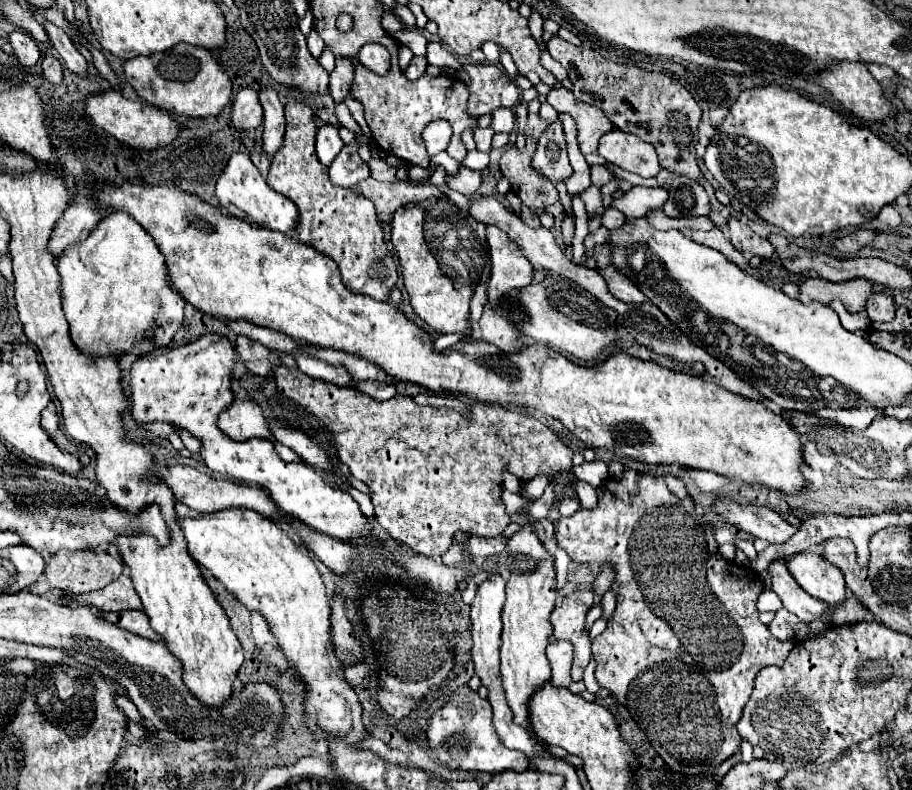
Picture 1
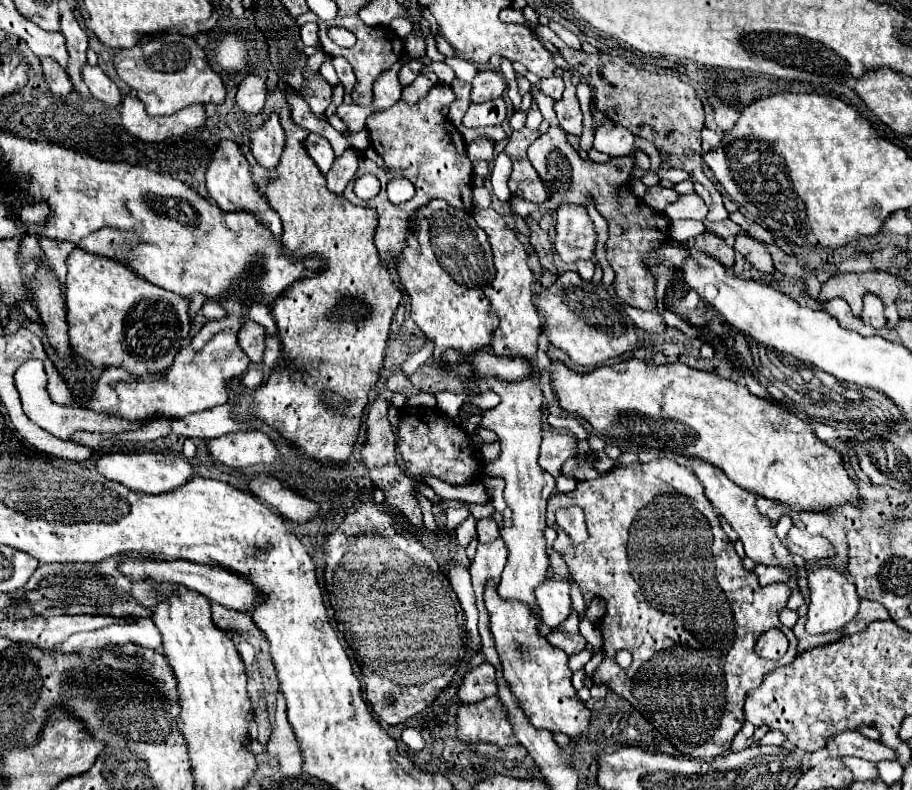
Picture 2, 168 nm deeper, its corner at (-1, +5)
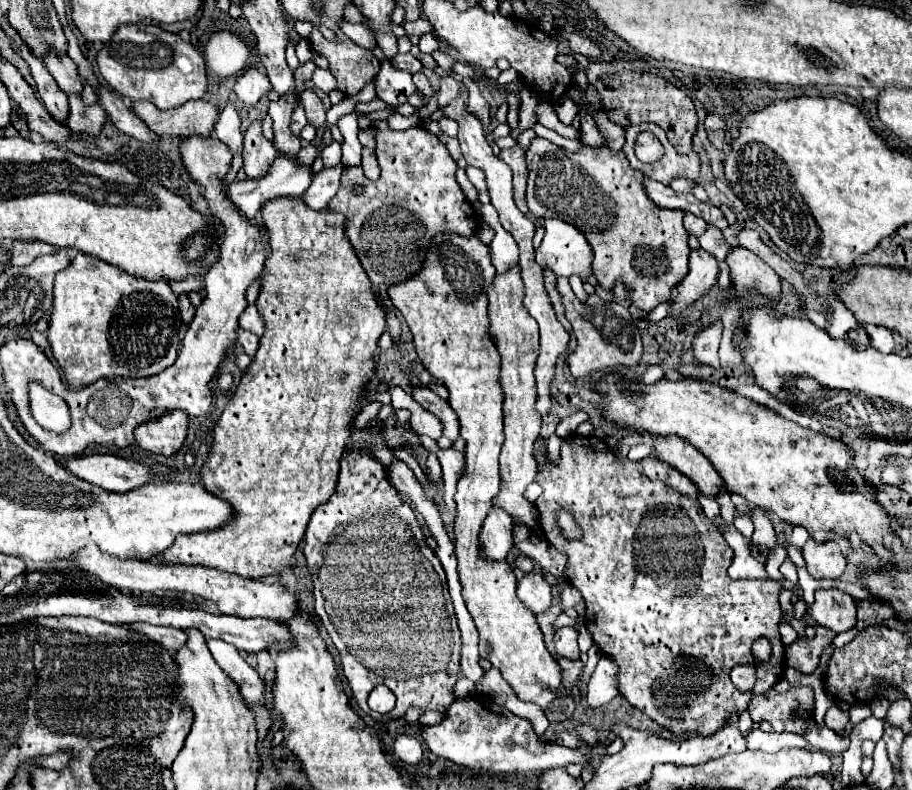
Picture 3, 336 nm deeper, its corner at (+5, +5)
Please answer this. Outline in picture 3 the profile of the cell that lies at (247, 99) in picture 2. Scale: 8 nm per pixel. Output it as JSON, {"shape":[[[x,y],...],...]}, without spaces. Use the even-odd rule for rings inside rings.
{"shape":[[[248,70],[234,84],[234,92],[244,106],[254,106],[264,94],[268,94],[270,88],[272,88],[272,84],[270,84],[268,76],[258,70]]]}

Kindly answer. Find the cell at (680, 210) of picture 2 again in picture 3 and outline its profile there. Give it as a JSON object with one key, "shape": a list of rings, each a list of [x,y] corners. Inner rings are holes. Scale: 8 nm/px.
{"shape":[[[686,212],[686,214],[684,214],[684,228],[686,228],[690,234],[700,236],[702,230],[706,230],[706,222],[704,222],[704,218],[700,218],[700,216],[692,214],[692,212]]]}

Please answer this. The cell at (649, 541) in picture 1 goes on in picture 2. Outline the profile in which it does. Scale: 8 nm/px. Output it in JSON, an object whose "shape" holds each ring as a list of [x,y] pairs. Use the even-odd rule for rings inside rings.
{"shape":[[[670,458],[616,466],[612,474],[596,480],[578,480],[576,488],[568,494],[552,492],[546,520],[548,526],[558,532],[554,548],[564,552],[572,578],[584,592],[594,592],[606,602],[606,612],[600,620],[604,660],[594,674],[594,682],[606,684],[618,696],[626,698],[682,754],[692,758],[724,754],[744,724],[746,694],[760,686],[764,674],[796,658],[798,640],[778,618],[780,610],[786,608],[792,588],[788,584],[760,586],[758,576],[742,568],[742,560],[720,528],[718,514],[708,502],[700,480],[692,470]],[[574,504],[584,508],[590,536],[584,544],[568,548],[568,536],[556,524],[554,512]],[[770,628],[782,630],[790,640],[786,656],[776,662],[764,660],[754,652],[760,632]],[[618,650],[628,650],[632,654],[632,664],[628,668],[616,664],[614,654]]]}

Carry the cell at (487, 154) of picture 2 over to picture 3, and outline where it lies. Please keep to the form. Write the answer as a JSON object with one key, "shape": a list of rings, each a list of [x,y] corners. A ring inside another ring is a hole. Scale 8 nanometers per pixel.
{"shape":[[[466,166],[466,174],[470,178],[470,182],[476,186],[476,190],[486,190],[486,178],[482,174],[482,170],[478,170],[476,166]]]}

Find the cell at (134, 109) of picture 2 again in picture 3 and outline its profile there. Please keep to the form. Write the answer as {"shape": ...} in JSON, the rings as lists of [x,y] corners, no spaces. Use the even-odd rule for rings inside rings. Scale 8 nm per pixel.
{"shape":[[[192,100],[178,108],[158,110],[150,102],[134,102],[132,112],[158,136],[210,136],[218,108],[206,100]]]}

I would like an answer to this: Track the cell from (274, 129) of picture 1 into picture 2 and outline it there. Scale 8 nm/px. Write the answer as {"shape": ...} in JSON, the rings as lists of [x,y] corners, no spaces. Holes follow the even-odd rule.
{"shape":[[[270,114],[270,118],[252,130],[250,148],[256,162],[264,168],[276,168],[284,150],[284,130],[280,126],[278,114]]]}

